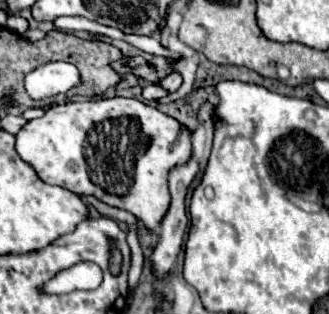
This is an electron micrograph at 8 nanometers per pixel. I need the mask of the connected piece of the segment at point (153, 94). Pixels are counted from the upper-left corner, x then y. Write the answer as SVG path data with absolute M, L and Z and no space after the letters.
M148 84L144 90L142 90L142 96L148 100L148 102L154 102L154 100L160 100L162 96L166 96L168 90L164 90L160 84Z

